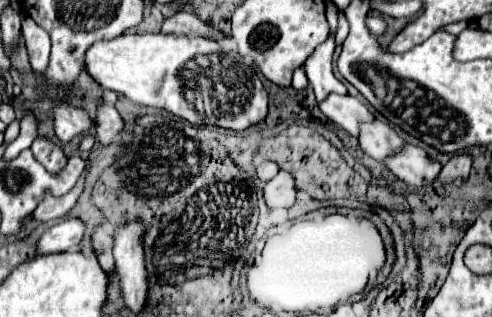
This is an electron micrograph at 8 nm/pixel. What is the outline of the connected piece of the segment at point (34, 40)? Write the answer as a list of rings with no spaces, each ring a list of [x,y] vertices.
[[[22,16],[22,34],[26,40],[32,70],[42,72],[42,68],[46,68],[46,58],[50,56],[50,36],[46,36],[46,32],[38,28],[38,24],[34,24],[34,20],[28,16]]]

